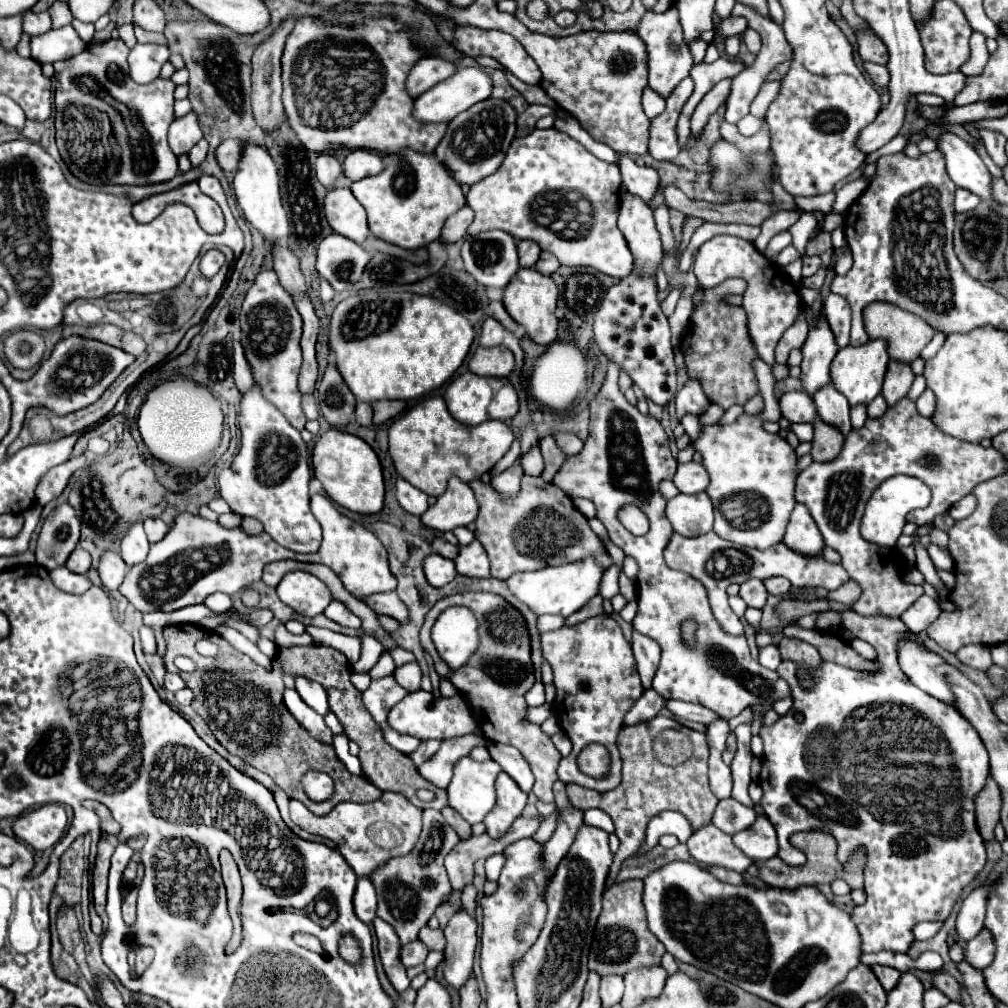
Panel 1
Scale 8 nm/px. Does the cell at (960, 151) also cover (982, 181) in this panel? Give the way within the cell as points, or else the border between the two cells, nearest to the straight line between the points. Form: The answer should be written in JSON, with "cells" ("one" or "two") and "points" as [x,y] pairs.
{"cells":"one","points":[[969,166]]}

